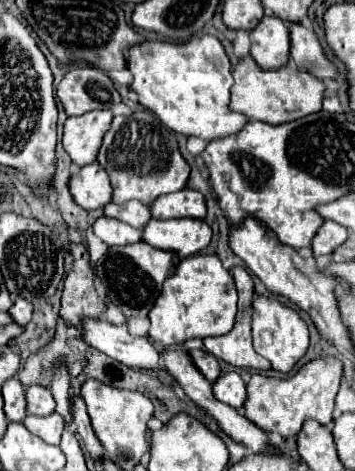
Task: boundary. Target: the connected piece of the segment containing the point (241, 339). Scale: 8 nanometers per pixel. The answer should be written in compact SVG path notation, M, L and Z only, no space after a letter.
M234 267L232 269L232 277L236 281L236 289L238 289L238 313L236 313L236 323L234 329L228 335L222 337L206 337L204 339L204 349L208 353L212 353L218 359L224 359L226 363L240 369L260 369L260 371L268 371L270 363L260 357L254 347L252 347L252 299L254 299L254 281L248 275L248 271L244 267Z

